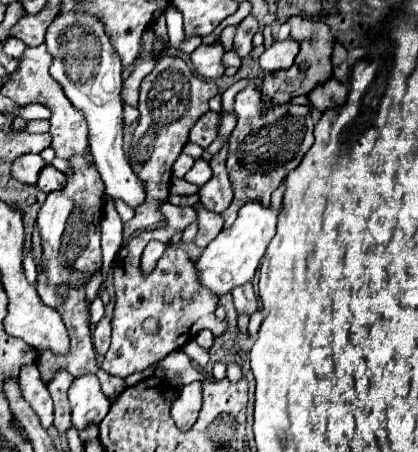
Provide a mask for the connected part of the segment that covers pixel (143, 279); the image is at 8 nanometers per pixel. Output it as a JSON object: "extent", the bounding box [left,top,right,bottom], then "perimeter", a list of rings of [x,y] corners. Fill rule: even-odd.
{"extent":[102,202,226,376],"perimeter":[[[170,202],[160,204],[166,226],[156,228],[152,232],[142,232],[134,236],[126,246],[120,248],[114,264],[114,288],[116,288],[116,308],[112,318],[112,344],[104,356],[102,370],[110,376],[130,376],[132,372],[142,372],[144,368],[156,364],[166,354],[184,348],[200,330],[209,329],[214,336],[220,336],[226,330],[226,319],[219,321],[215,316],[218,298],[200,286],[196,270],[182,248],[170,244],[170,238],[178,232],[184,232],[192,222],[198,220],[194,208],[172,206]],[[150,240],[166,242],[168,248],[164,256],[158,260],[158,266],[150,276],[140,274],[140,256],[144,246]],[[148,316],[156,316],[160,328],[156,334],[146,334],[142,330],[142,322]]]}

